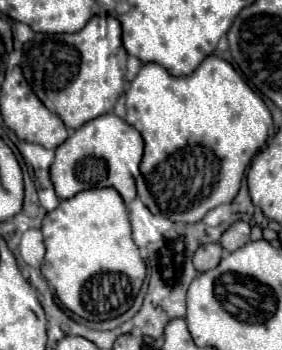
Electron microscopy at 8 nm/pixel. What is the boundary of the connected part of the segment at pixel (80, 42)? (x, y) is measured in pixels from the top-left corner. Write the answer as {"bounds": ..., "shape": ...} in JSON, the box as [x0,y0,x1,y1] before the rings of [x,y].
{"bounds":[21,16,128,130],"shape":[[[93,16],[87,26],[73,34],[35,34],[23,48],[21,70],[39,100],[55,112],[63,124],[71,130],[83,126],[85,122],[109,114],[119,98],[126,90],[126,64],[128,54],[123,50],[122,30],[120,22],[111,16]]]}

